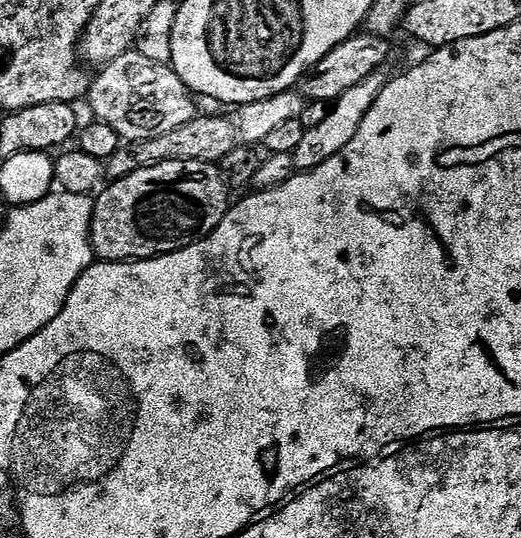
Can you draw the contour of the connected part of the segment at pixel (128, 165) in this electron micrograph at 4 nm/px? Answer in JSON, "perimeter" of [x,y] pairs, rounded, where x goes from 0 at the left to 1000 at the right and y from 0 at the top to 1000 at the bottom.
{"perimeter":[[[395,212],[390,219],[388,214],[376,216],[361,230],[345,230],[345,238],[330,238],[330,245],[315,245],[315,253],[299,253],[292,260],[276,260],[274,264],[248,266],[240,275],[226,277],[207,296],[200,309],[202,322],[213,333],[225,335],[240,323],[330,297],[424,303],[461,270],[459,236],[447,225],[443,227],[434,219],[424,219],[418,212]]]}

